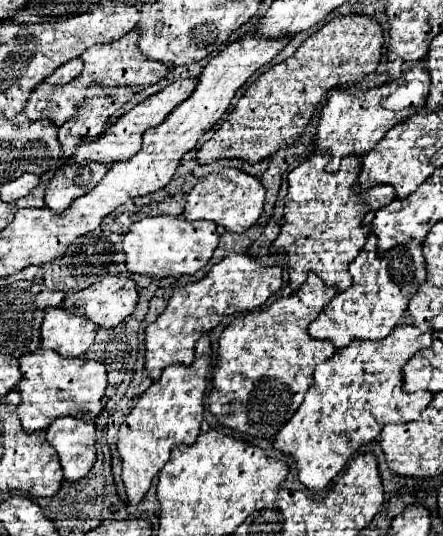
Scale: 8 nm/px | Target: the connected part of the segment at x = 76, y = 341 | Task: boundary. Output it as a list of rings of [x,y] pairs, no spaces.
[[[47,308],[45,320],[41,324],[41,348],[55,350],[57,354],[69,358],[69,356],[81,356],[89,350],[89,346],[95,340],[95,324],[83,316],[73,316],[65,312],[63,308]]]

